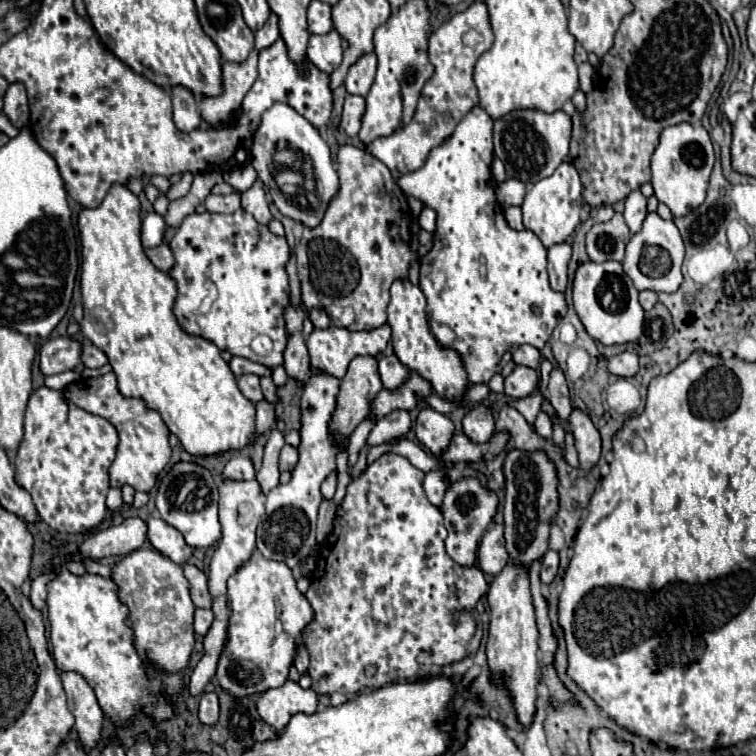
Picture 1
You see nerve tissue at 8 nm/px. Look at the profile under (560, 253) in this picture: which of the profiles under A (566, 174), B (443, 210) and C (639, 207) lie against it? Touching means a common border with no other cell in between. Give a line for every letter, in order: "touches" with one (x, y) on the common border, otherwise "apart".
A: touches (556, 244)
B: touches (547, 274)
C: apart

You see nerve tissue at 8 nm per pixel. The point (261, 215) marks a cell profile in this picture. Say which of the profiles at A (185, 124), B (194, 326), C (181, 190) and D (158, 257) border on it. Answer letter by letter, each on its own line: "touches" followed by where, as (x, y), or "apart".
A: apart
B: touches (250, 214)
C: apart
D: apart

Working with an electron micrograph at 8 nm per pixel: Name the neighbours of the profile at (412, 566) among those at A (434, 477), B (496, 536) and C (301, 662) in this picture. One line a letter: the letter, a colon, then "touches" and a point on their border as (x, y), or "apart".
A: touches (426, 494)
B: touches (481, 570)
C: touches (308, 655)

